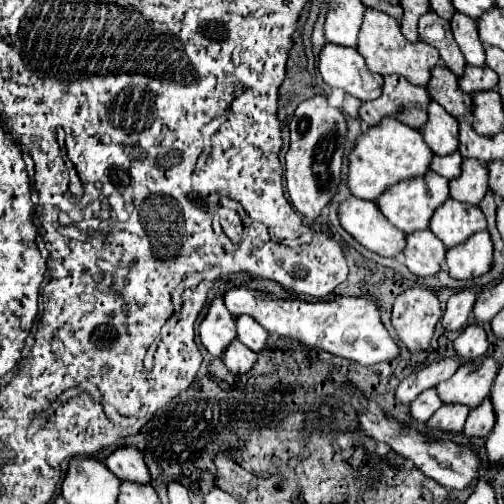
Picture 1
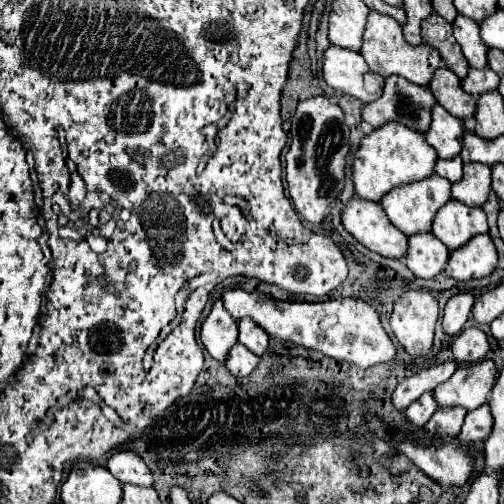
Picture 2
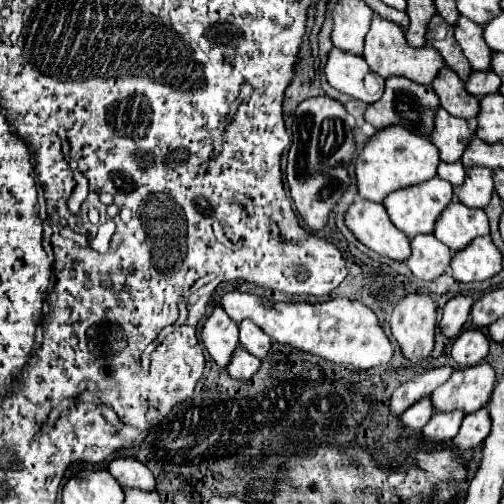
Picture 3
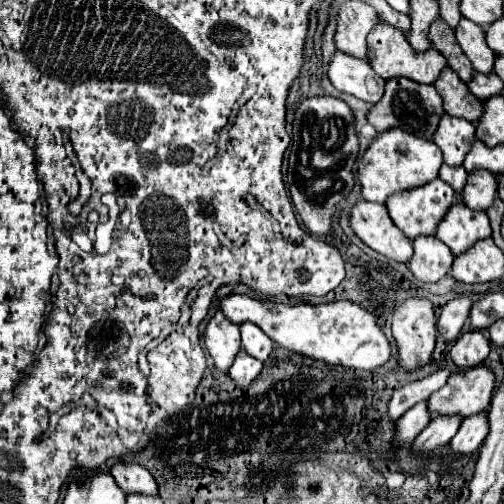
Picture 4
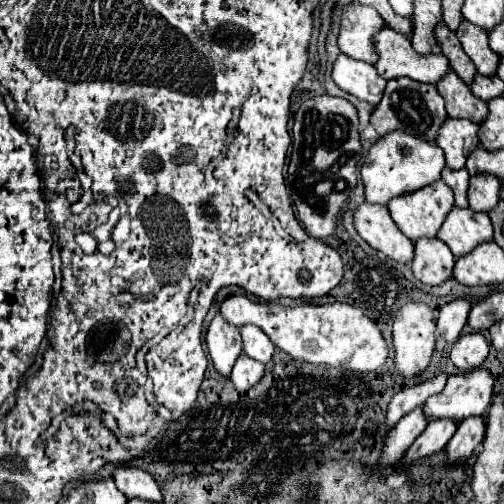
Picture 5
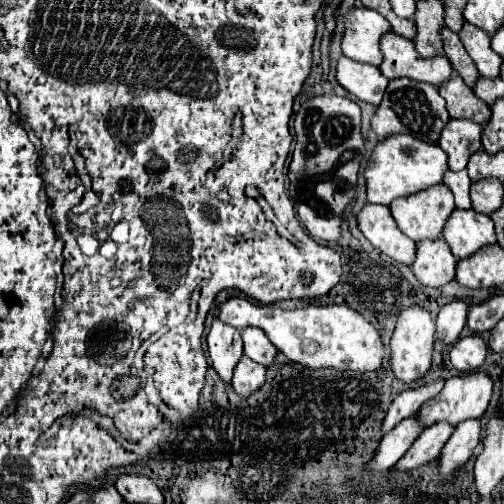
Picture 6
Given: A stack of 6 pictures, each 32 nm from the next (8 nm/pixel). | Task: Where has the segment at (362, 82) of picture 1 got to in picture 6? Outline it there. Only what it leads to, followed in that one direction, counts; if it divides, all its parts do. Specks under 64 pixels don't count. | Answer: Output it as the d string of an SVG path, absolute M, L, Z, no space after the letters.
M342 56L338 62L336 80L350 94L354 94L358 100L368 102L372 106L380 106L384 88L390 82L386 76L380 76L380 68L376 68L372 64L354 62L346 56Z

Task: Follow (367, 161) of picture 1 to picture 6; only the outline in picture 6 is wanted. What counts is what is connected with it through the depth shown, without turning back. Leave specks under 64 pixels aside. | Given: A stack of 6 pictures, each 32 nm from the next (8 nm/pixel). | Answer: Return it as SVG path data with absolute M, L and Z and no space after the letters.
M394 134L374 148L368 166L364 170L368 184L368 202L388 206L396 198L412 196L424 188L440 184L444 172L448 172L448 154L440 146L424 144L414 136Z

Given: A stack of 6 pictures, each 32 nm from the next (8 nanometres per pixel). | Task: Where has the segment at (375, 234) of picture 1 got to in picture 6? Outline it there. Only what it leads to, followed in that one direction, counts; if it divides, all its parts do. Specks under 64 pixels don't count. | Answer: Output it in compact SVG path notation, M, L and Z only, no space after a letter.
M366 204L358 214L358 226L374 248L396 262L412 266L416 260L416 244L396 226L388 206Z

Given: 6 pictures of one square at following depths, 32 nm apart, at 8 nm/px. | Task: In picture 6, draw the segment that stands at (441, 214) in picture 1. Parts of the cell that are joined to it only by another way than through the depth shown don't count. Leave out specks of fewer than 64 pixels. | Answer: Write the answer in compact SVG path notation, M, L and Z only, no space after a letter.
M454 210L442 230L442 238L458 260L466 260L480 248L496 244L492 218L474 210Z

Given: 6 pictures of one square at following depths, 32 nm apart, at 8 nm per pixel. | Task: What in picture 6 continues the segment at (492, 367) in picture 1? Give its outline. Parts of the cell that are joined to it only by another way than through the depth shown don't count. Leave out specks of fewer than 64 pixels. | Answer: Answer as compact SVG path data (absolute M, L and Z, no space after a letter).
M472 372L472 374L450 378L450 380L446 380L442 392L436 398L428 400L420 408L418 420L420 420L420 424L424 424L424 428L428 428L432 424L438 424L438 422L448 422L452 426L458 426L460 422L470 420L470 418L478 420L486 412L490 396L492 396L492 380L484 372Z

